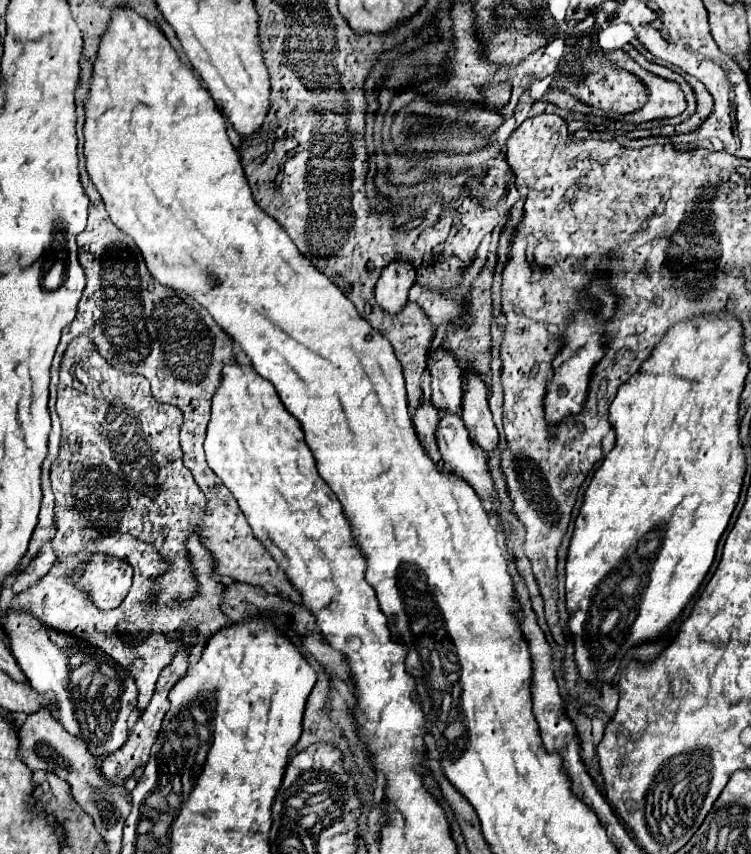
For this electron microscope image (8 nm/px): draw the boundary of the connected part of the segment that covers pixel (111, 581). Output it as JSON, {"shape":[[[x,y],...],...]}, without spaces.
{"shape":[[[94,555],[80,571],[74,573],[78,585],[90,593],[92,601],[108,611],[118,607],[132,585],[132,567],[116,557]]]}

